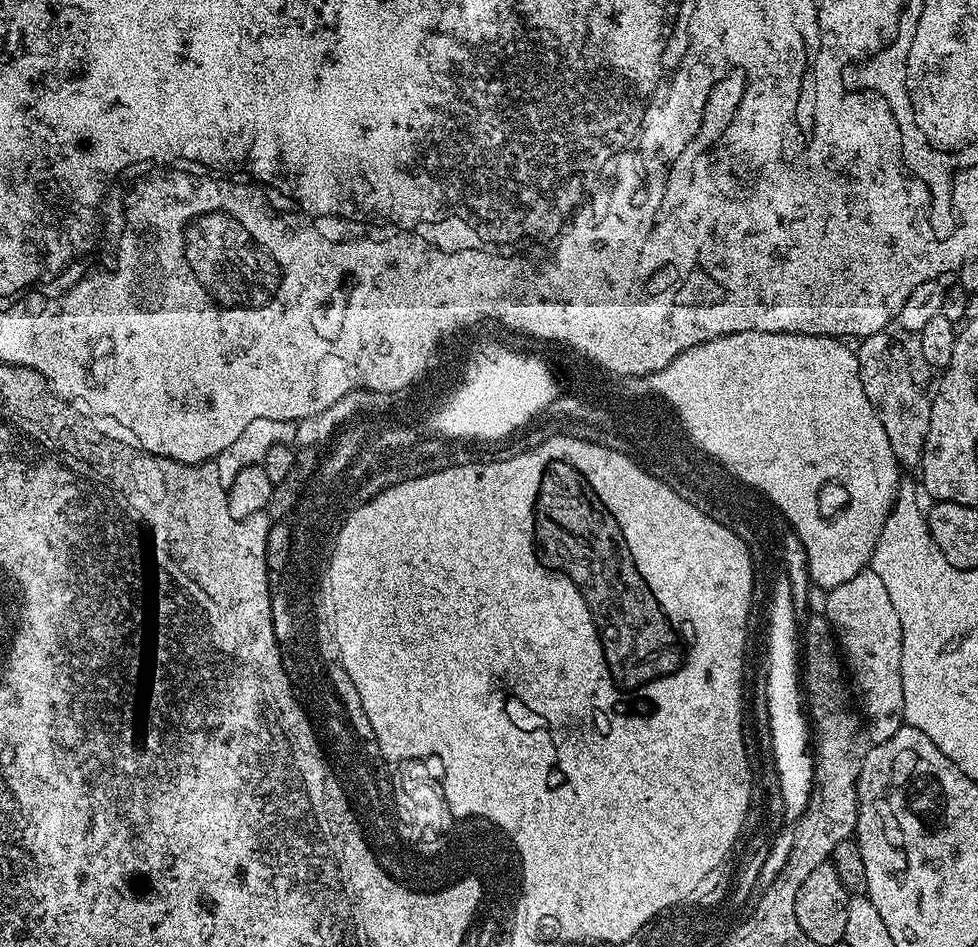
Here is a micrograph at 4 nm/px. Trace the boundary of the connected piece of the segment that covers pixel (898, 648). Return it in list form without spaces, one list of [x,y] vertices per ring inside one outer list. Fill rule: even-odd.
[[[870,570],[859,572],[854,578],[850,578],[850,582],[842,582],[842,586],[829,588],[827,591],[824,615],[827,616],[828,624],[840,646],[846,672],[850,677],[850,688],[858,701],[863,727],[872,744],[881,744],[886,742],[886,738],[894,738],[894,734],[905,727],[902,702],[902,622],[894,611],[894,602],[890,602],[890,594],[882,583],[882,578],[878,578],[878,574]]]

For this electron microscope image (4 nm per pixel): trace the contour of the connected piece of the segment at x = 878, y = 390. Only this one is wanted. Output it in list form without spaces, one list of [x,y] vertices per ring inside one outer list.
[[[885,330],[878,334],[870,334],[859,341],[860,348],[855,349],[858,358],[858,370],[862,390],[866,390],[866,398],[874,406],[878,418],[884,423],[886,438],[890,438],[890,450],[894,450],[894,458],[901,469],[919,469],[920,459],[924,456],[926,446],[926,430],[930,430],[931,399],[925,389],[910,378],[908,351],[903,343]]]

